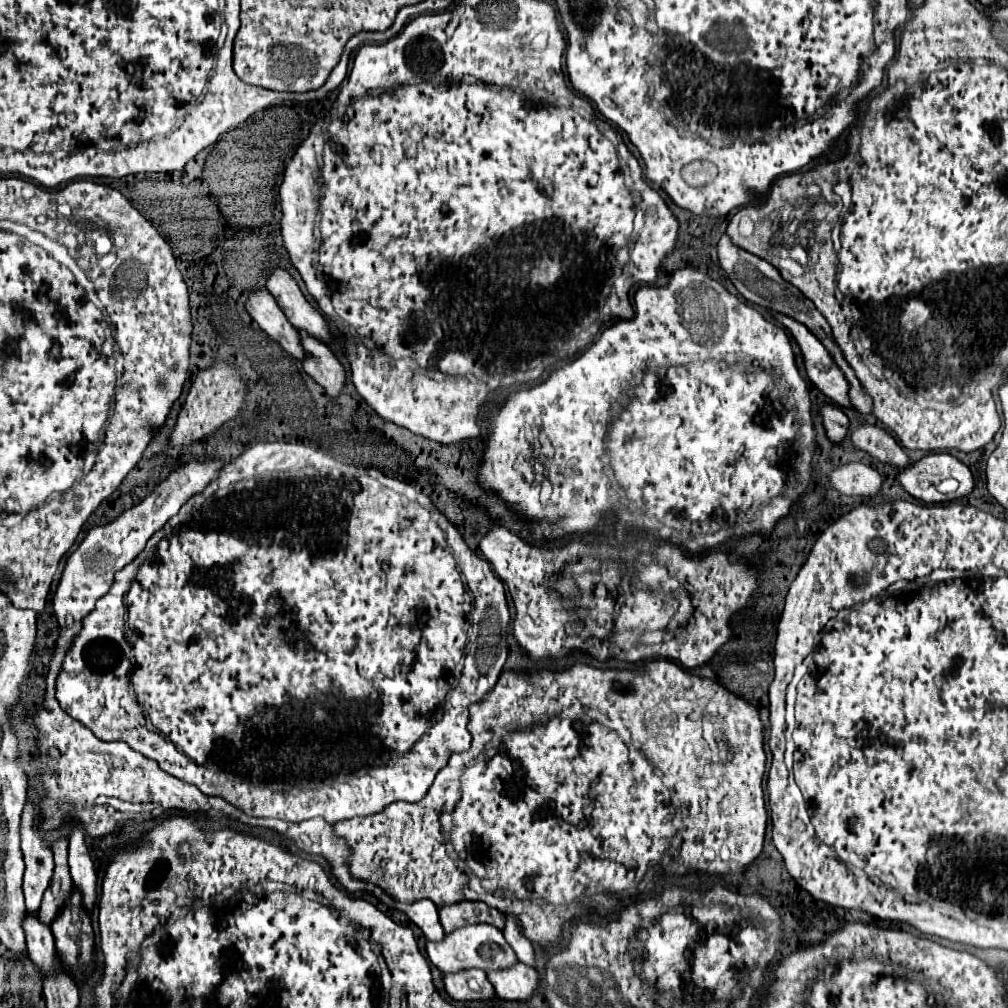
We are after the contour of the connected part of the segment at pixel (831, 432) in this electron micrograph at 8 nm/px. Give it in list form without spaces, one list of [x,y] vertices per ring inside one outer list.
[[[822,404],[820,414],[822,414],[822,420],[824,420],[824,428],[826,428],[828,438],[832,442],[840,444],[846,438],[848,428],[850,428],[850,422],[848,422],[846,414],[840,408],[836,408],[834,404]]]

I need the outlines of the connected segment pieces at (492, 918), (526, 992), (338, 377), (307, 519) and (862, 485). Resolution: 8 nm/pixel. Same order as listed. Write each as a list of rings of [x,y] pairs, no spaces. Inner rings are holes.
[[[458,902],[454,906],[440,908],[438,912],[446,934],[468,924],[492,924],[498,930],[504,930],[506,924],[506,918],[500,910],[494,910],[482,902]]]
[[[518,962],[518,966],[512,966],[510,970],[496,970],[494,974],[488,974],[488,978],[502,1000],[514,1002],[530,1000],[542,982],[540,974],[522,962]]]
[[[300,332],[302,344],[306,350],[306,360],[304,360],[304,372],[316,380],[328,396],[336,398],[346,384],[346,372],[344,366],[338,362],[338,358],[332,354],[332,350],[318,342],[316,338],[310,338],[306,332]]]
[[[258,442],[258,444],[254,444],[244,454],[240,454],[236,460],[232,460],[232,464],[228,464],[222,470],[220,478],[210,482],[204,492],[194,494],[180,508],[180,512],[174,518],[170,518],[162,526],[162,530],[158,530],[148,540],[146,548],[126,568],[122,568],[116,574],[114,586],[110,588],[108,594],[104,594],[96,602],[96,608],[82,620],[82,630],[74,636],[74,640],[70,644],[70,650],[68,650],[68,654],[66,654],[64,662],[62,662],[60,674],[56,678],[56,700],[60,702],[60,706],[74,720],[82,722],[88,730],[92,730],[96,738],[126,742],[132,750],[138,750],[140,754],[144,754],[150,760],[156,760],[158,766],[164,772],[198,786],[198,790],[202,794],[206,794],[206,796],[222,796],[224,800],[228,800],[232,806],[240,808],[248,816],[280,818],[284,822],[302,822],[302,820],[308,820],[308,818],[320,816],[326,822],[334,824],[338,820],[346,820],[346,818],[352,818],[352,816],[374,814],[374,812],[382,810],[384,806],[388,806],[390,802],[398,802],[398,800],[418,802],[418,800],[422,800],[426,796],[430,784],[434,782],[434,776],[438,774],[438,770],[446,766],[448,756],[452,752],[464,752],[464,750],[470,748],[472,736],[466,730],[466,724],[470,720],[468,706],[472,702],[482,700],[484,694],[488,694],[494,688],[494,684],[496,684],[496,680],[498,680],[498,676],[502,672],[502,666],[504,666],[504,662],[508,658],[508,630],[510,630],[510,612],[508,612],[508,602],[506,602],[506,592],[504,592],[502,580],[494,574],[492,566],[484,558],[476,556],[466,546],[466,542],[462,540],[462,534],[456,530],[456,526],[443,514],[440,514],[438,509],[432,506],[429,499],[422,492],[415,490],[408,482],[390,478],[376,468],[362,468],[343,464],[338,460],[334,460],[332,456],[328,456],[328,454],[322,454],[322,452],[312,450],[308,446],[302,446],[302,444],[292,444],[292,442]],[[472,616],[476,616],[476,634],[470,634],[470,642],[468,642],[468,630],[472,626]],[[486,628],[490,628],[492,634],[486,634]],[[460,660],[462,660],[462,670],[456,670]]]
[[[850,462],[840,468],[836,468],[830,474],[830,484],[840,492],[848,496],[866,496],[872,498],[882,488],[882,476],[860,462]]]

